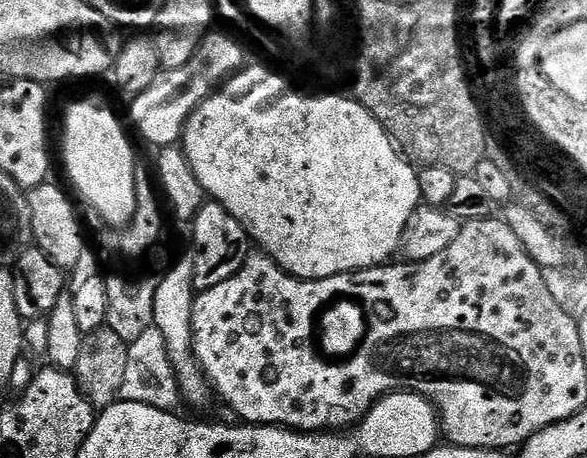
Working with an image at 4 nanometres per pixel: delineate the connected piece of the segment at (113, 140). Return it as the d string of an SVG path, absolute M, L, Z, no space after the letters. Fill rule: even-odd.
M77 101L65 113L65 169L77 188L77 193L102 217L109 227L123 227L135 215L135 179L138 170L133 169L133 145L123 126L109 109L93 101Z

